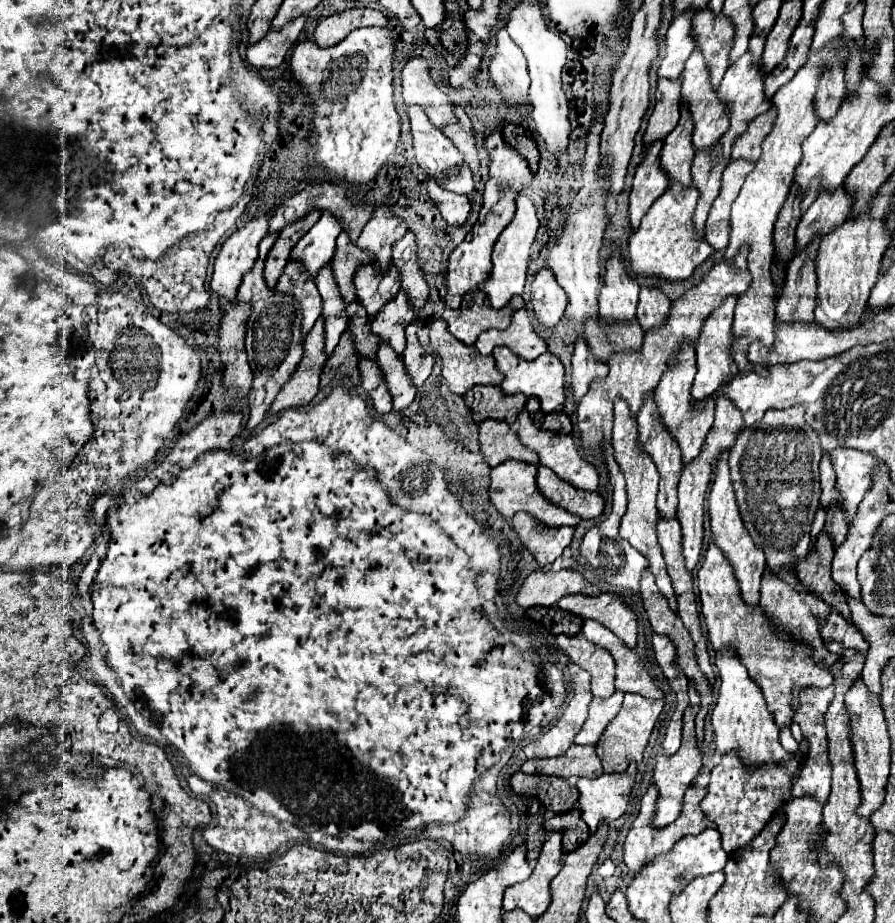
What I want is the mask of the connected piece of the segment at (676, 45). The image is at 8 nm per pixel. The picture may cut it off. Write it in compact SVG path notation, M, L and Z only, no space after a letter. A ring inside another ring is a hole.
M692 11L674 17L664 39L664 59L656 71L660 79L678 79L688 55L694 51L696 45L694 39L690 37L692 17L694 17Z

